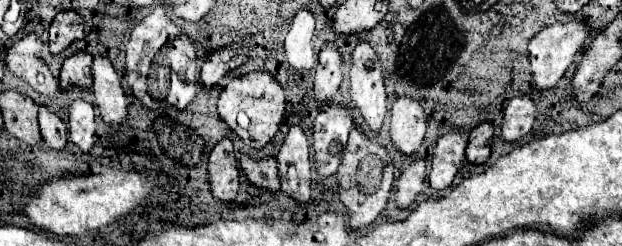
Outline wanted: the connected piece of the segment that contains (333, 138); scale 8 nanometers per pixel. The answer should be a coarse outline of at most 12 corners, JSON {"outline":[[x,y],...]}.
{"outline":[[342,104],[316,116],[314,162],[322,176],[338,170],[352,126]]}

